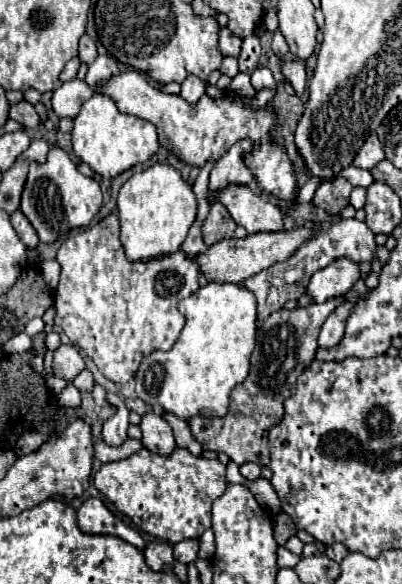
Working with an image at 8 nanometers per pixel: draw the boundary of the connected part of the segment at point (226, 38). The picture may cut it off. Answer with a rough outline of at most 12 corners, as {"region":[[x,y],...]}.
{"region":[[228,28],[220,30],[220,52],[238,56],[242,40]]}

